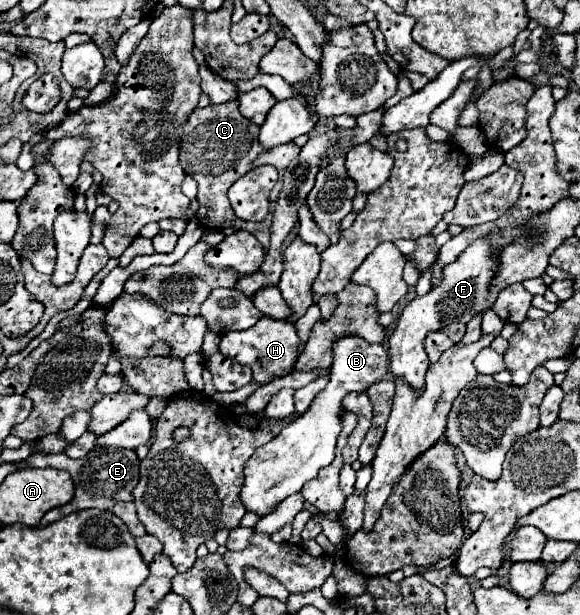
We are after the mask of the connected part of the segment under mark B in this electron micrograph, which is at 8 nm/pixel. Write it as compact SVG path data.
M356 334L334 340L332 346L332 366L324 392L312 400L308 412L296 416L290 424L286 424L276 438L268 444L256 448L254 456L250 456L248 466L244 468L244 488L242 488L242 504L246 510L256 512L260 516L272 512L278 502L302 490L302 486L312 480L320 468L328 466L334 460L336 438L342 432L342 400L352 392L366 392L368 386L384 380L388 376L388 352L384 344L372 344Z

